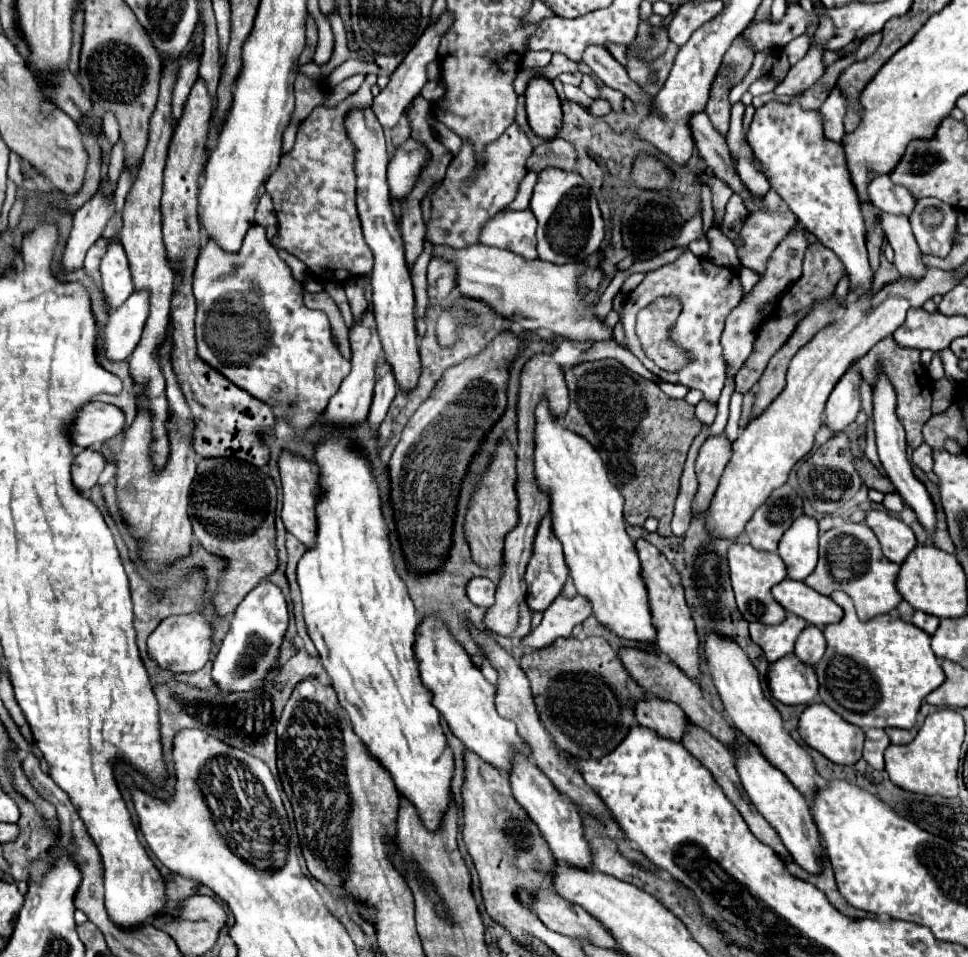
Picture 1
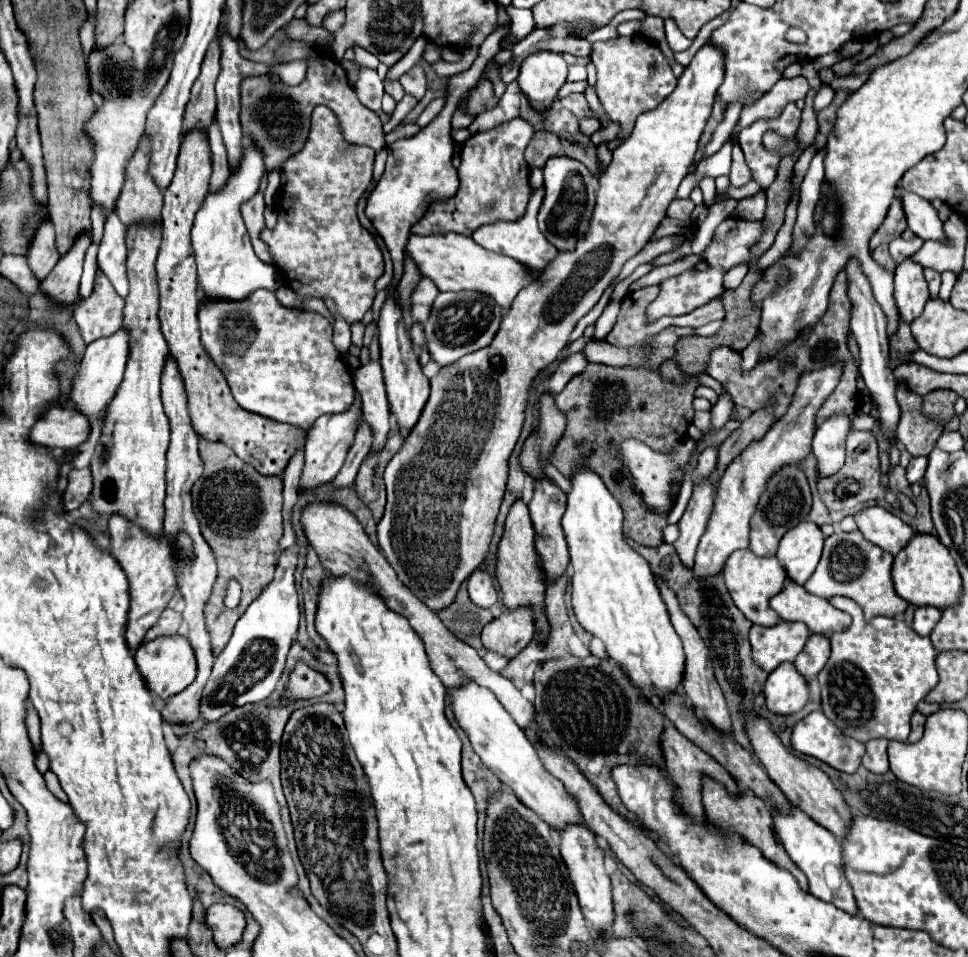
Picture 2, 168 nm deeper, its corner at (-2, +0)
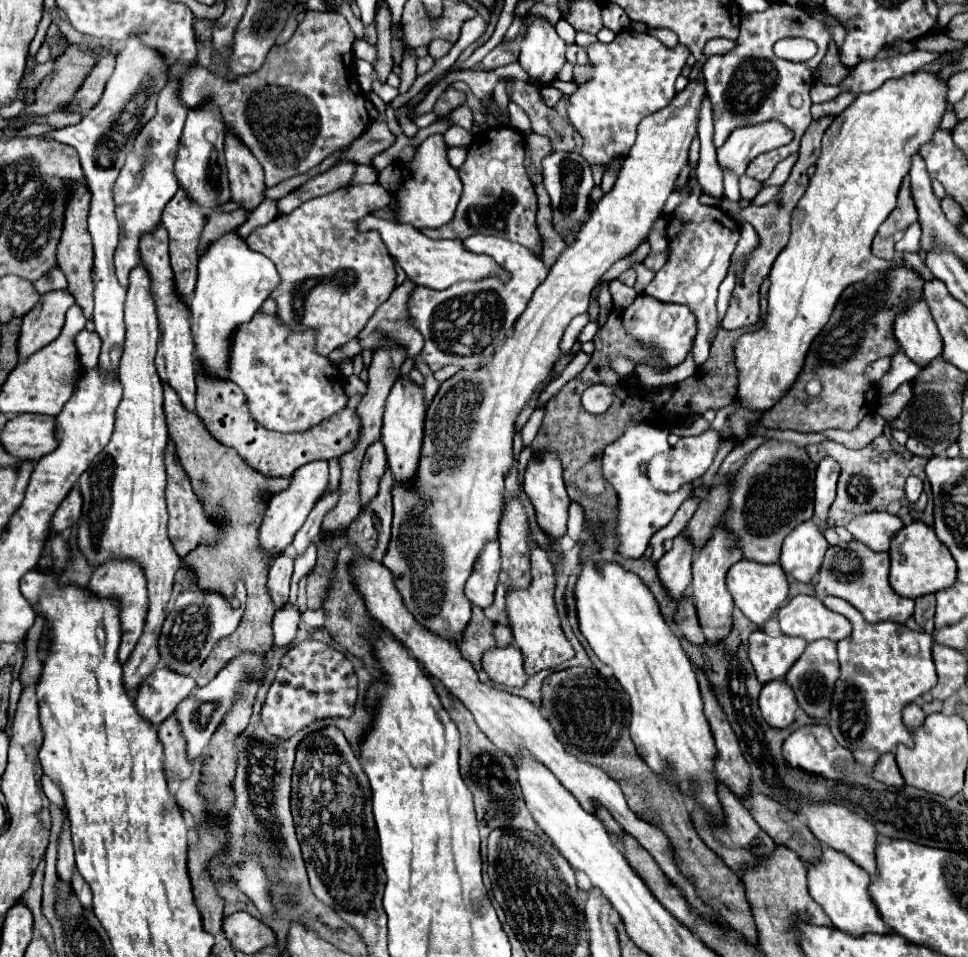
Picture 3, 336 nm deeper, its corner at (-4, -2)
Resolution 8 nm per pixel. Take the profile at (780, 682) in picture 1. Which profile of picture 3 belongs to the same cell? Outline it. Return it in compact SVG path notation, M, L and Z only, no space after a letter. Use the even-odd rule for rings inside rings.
M772 680L762 686L760 692L762 718L774 728L786 728L796 720L798 702L792 688L784 680Z

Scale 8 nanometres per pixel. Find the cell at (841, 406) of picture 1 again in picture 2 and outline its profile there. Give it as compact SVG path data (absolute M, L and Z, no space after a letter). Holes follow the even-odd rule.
M832 416L818 424L814 434L812 452L816 456L818 474L828 478L844 466L844 440L850 432L852 416Z

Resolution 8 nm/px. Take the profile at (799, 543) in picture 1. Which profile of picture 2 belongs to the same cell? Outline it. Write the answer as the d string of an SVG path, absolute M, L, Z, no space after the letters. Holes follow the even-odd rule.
M802 522L794 530L786 532L780 540L776 558L784 566L790 580L796 584L804 584L818 566L822 556L824 536L814 522Z

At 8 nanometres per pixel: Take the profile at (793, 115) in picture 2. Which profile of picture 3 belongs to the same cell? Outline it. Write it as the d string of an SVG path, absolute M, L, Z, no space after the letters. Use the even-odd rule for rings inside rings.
M772 2L768 10L764 12L750 12L740 22L740 34L734 40L734 48L726 54L708 56L708 60L702 66L702 74L708 86L708 98L714 108L714 146L722 146L724 140L732 130L746 124L756 124L764 120L780 120L794 132L794 140L786 146L780 146L776 150L760 154L756 160L748 164L746 174L754 180L766 180L774 166L788 158L790 154L796 154L800 148L800 138L804 136L806 128L812 122L810 116L810 86L812 86L812 68L820 64L824 58L828 44L832 40L832 32L826 24L816 20L806 8L802 6L790 6L786 2ZM784 36L804 36L808 40L814 40L818 44L818 52L814 58L806 62L790 62L784 58L778 58L772 50L774 42Z

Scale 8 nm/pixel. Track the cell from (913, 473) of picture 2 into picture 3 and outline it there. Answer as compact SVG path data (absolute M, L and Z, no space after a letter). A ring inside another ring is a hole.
M908 476L906 480L906 498L910 504L914 504L922 494L922 480L916 476Z

